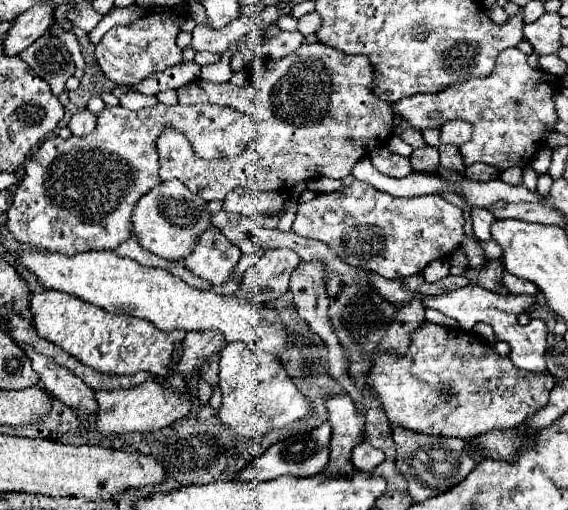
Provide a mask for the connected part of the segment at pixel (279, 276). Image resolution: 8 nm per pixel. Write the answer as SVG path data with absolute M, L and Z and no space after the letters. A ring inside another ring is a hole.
M270 249L242 277L242 293L250 303L268 303L288 291L290 275L296 271L300 257L292 249Z

